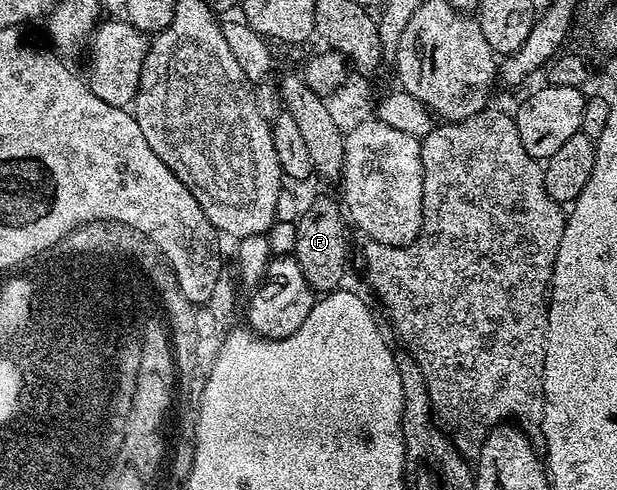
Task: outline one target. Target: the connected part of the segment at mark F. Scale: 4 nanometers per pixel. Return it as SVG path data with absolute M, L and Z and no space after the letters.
M337 195L334 196L316 197L303 210L302 217L299 218L298 225L294 228L294 249L292 249L292 255L298 261L308 286L315 294L336 292L343 287L342 279L346 276L346 259L350 256L350 244L346 241L346 224L348 228L348 220L344 215L344 208L340 203L339 197Z

